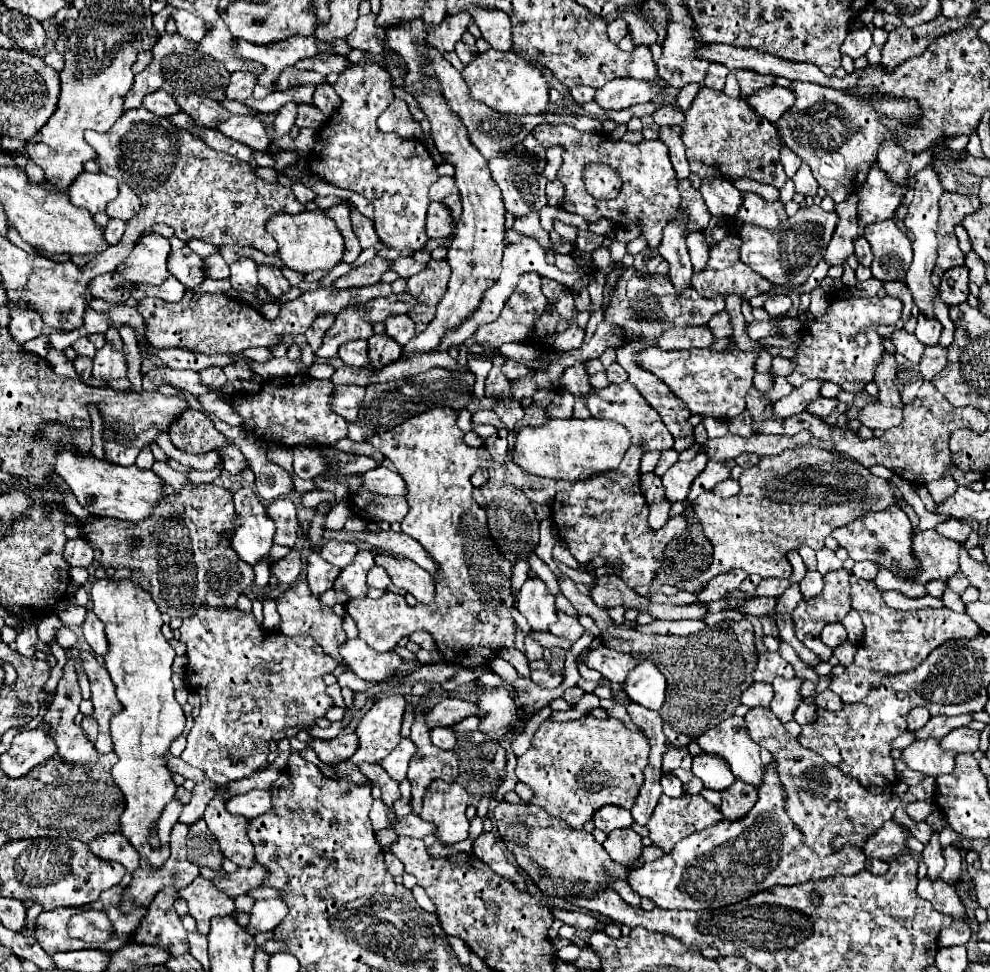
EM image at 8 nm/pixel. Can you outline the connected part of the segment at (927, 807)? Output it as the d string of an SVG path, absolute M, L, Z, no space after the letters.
M913 801L909 805L905 805L905 813L915 821L915 823L921 823L927 819L927 815L931 813L933 809L933 801Z

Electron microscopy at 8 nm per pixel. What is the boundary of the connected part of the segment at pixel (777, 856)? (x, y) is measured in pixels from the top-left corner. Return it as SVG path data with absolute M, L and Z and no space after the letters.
M775 759L765 767L759 801L743 819L721 821L711 829L695 831L679 841L673 853L633 869L629 877L631 889L641 897L649 897L661 909L703 911L739 903L773 885L797 885L863 871L867 857L855 845L843 845L827 857L819 857L803 845L803 835L787 815L785 789L775 767Z

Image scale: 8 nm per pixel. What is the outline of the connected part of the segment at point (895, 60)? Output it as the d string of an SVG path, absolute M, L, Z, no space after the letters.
M943 15L921 23L913 29L901 25L893 31L889 31L887 43L881 49L881 65L885 65L887 69L893 69L895 65L899 65L901 61L905 61L907 57L915 57L919 53L923 53L927 49L927 45L931 45L931 41L935 41L937 37L955 31L955 29L963 29L969 23L971 17L963 19L963 21L955 21L955 19L947 19Z

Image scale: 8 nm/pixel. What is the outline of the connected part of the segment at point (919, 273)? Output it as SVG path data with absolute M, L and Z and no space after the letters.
M931 167L915 173L915 197L909 203L909 213L905 217L905 227L909 231L911 243L913 243L913 263L907 271L905 283L913 295L915 305L919 307L921 313L929 313L929 317L933 317L933 297L935 297L935 287L931 285L929 277L931 271L935 267L935 259L937 259L937 237L935 237L935 225L937 225L937 217L939 217L939 197L943 195L943 187L939 181L937 171L933 171Z

